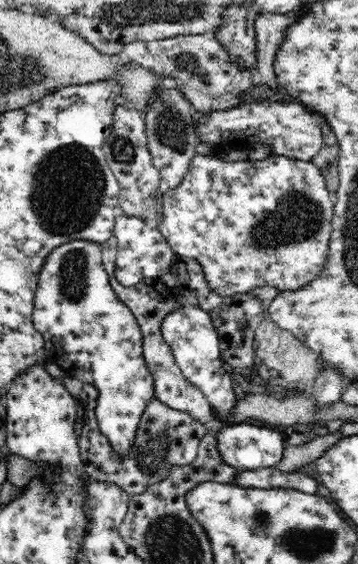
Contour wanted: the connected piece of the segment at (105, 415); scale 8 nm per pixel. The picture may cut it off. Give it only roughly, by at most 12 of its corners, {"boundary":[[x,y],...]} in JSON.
{"boundary":[[100,243],[54,248],[32,321],[45,362],[97,389],[112,456],[156,380]]}

